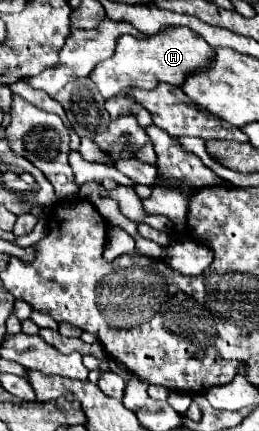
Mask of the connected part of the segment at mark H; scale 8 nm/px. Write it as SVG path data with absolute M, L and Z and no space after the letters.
M175 27L167 29L159 35L147 37L147 39L135 39L131 35L123 35L117 41L117 51L113 57L107 61L99 63L91 79L99 87L101 95L105 99L119 95L127 87L141 87L141 89L153 89L159 83L169 83L169 85L181 85L185 77L199 69L207 69L207 65L213 61L215 51L207 45L207 41L197 35L195 31L187 27Z

